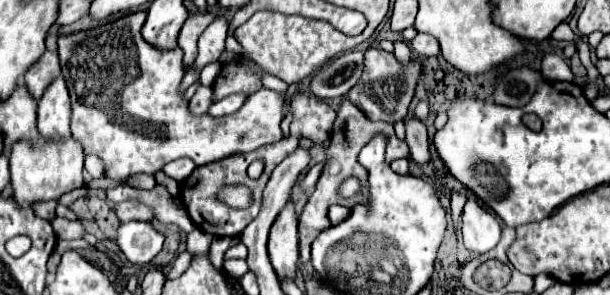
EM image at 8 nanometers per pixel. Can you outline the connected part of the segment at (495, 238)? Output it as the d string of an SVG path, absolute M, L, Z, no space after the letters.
M467 200L463 210L463 242L469 252L485 254L501 240L499 218L481 208L475 200Z

